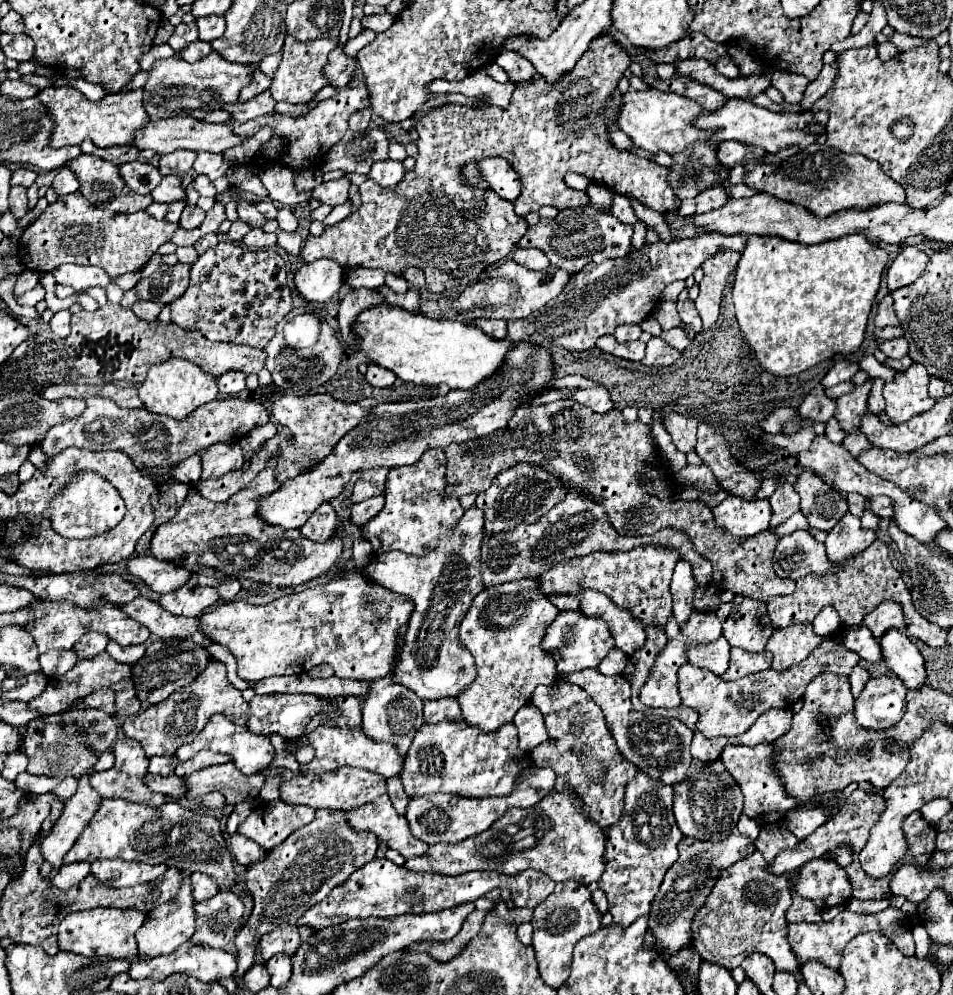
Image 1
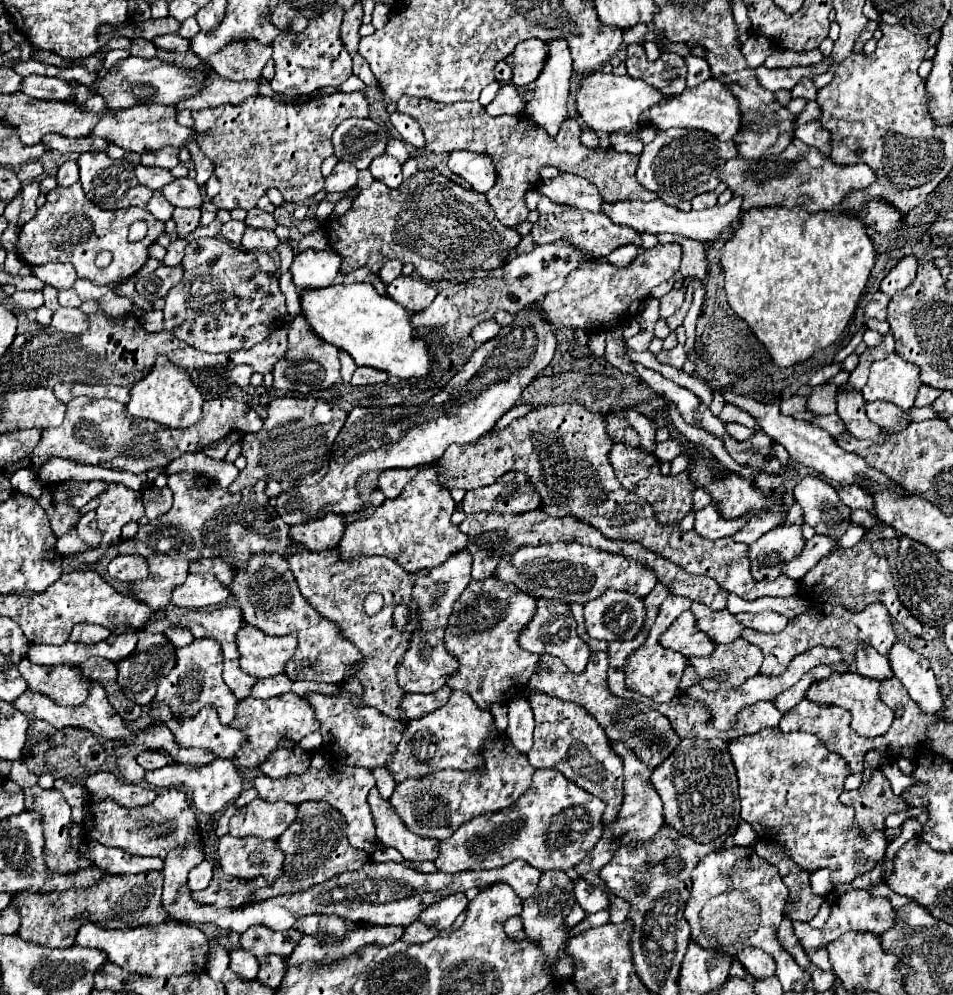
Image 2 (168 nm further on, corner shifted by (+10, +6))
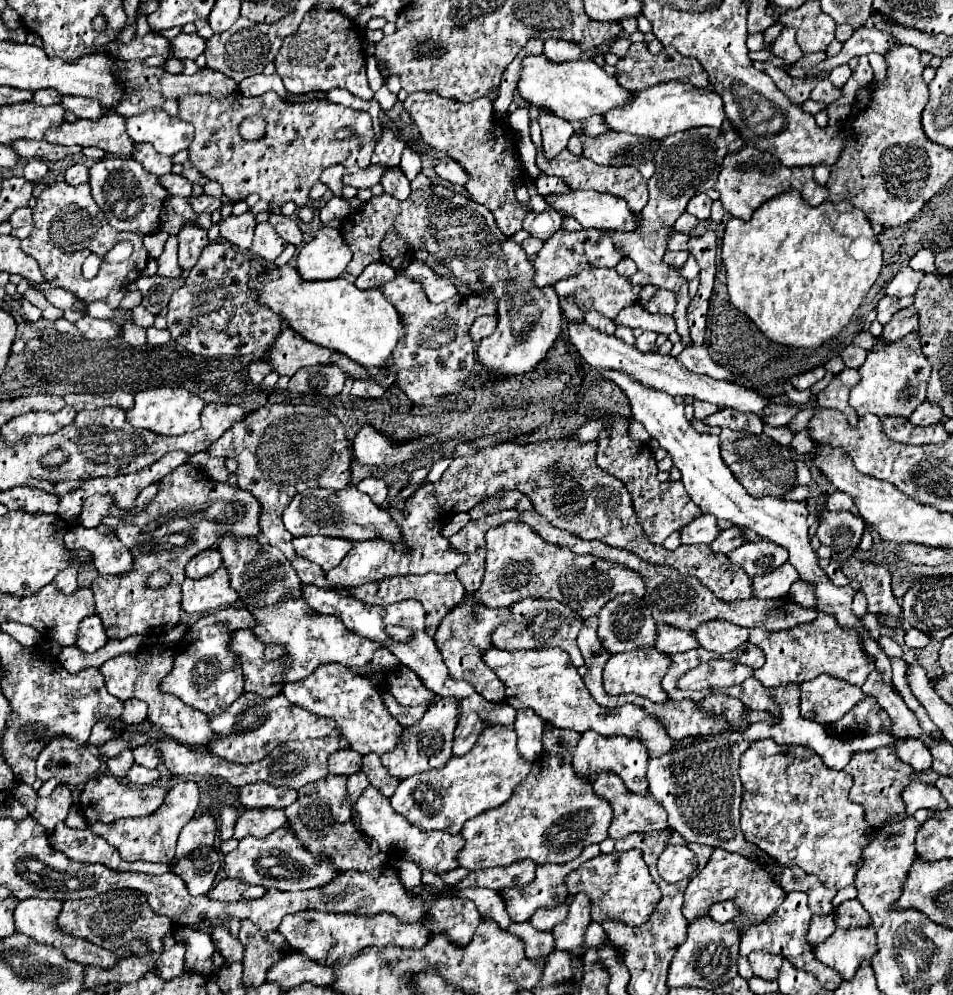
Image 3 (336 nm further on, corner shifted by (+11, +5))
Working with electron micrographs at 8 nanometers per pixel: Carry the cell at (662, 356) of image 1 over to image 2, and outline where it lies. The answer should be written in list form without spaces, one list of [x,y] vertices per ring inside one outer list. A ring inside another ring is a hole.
[[[677,345],[677,347],[673,347],[673,349],[661,349],[661,351],[655,355],[655,359],[657,359],[659,363],[667,363],[667,365],[671,365],[671,367],[681,369],[683,363],[685,363],[683,345]]]

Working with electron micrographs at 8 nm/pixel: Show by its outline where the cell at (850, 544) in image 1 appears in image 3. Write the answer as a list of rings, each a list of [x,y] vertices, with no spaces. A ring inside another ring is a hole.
[[[786,562],[786,564],[782,564],[782,568],[776,568],[766,576],[762,574],[762,576],[750,578],[750,580],[754,586],[754,596],[758,596],[758,598],[782,598],[782,596],[788,596],[792,582],[800,580],[800,576],[794,570],[794,566],[790,566]]]

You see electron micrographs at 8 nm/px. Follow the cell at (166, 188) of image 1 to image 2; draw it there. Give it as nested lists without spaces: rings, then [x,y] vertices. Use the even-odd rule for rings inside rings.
[[[189,177],[173,179],[161,189],[161,193],[173,207],[199,207],[203,201],[195,179],[189,179]]]

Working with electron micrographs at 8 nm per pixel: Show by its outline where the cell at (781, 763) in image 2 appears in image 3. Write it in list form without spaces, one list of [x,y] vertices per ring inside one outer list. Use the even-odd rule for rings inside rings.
[[[758,740],[754,742],[744,754],[742,754],[742,760],[740,760],[740,780],[742,780],[742,786],[744,786],[744,796],[742,796],[742,808],[740,808],[740,826],[742,826],[742,832],[744,832],[744,838],[752,844],[756,844],[758,848],[762,848],[764,852],[768,852],[776,862],[780,862],[782,866],[798,866],[802,868],[806,874],[814,874],[820,878],[820,882],[824,882],[828,888],[844,888],[844,886],[850,886],[854,882],[854,874],[858,870],[858,866],[862,866],[862,850],[870,844],[870,838],[874,838],[874,828],[868,826],[868,822],[864,820],[864,808],[858,806],[858,804],[852,804],[848,800],[848,792],[852,788],[852,778],[840,770],[832,770],[828,766],[824,766],[822,758],[810,750],[810,748],[804,748],[804,746],[778,746],[774,740]]]

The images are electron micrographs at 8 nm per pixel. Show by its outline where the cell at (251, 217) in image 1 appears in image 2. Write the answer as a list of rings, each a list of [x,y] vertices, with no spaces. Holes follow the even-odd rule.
[[[253,207],[253,209],[247,213],[245,223],[251,225],[251,227],[263,227],[263,229],[275,229],[275,225],[277,225],[275,219],[273,219],[273,215],[269,215],[269,213],[265,213],[265,211],[257,209],[257,207]]]

